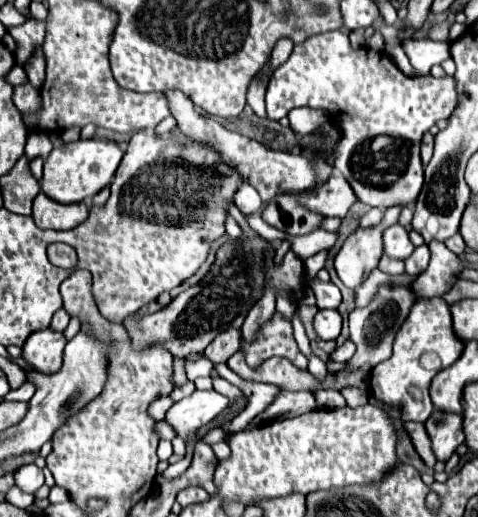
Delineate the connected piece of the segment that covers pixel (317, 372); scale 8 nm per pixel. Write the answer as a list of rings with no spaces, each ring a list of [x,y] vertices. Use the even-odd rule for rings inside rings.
[[[313,355],[313,357],[309,359],[309,373],[311,373],[319,383],[323,383],[325,377],[327,377],[327,367],[325,367],[325,363],[323,363],[321,359],[317,359],[317,355]]]

